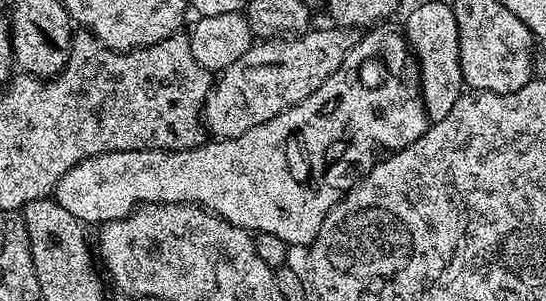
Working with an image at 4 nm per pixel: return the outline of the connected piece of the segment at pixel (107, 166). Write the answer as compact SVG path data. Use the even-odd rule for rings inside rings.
M375 27L364 32L349 55L345 55L341 67L337 67L337 71L333 71L333 75L329 75L329 79L325 79L309 99L281 111L281 115L269 119L269 123L261 123L261 127L253 127L253 131L245 131L245 135L240 137L207 139L195 149L182 149L176 153L167 149L98 153L61 175L53 199L61 203L69 215L94 227L128 217L140 205L201 205L252 234L277 235L277 239L285 239L288 246L310 246L317 231L321 231L321 223L325 223L325 215L329 215L344 193L359 184L365 170L372 164L371 152L379 148L387 149L383 151L403 149L421 139L428 127L417 80L419 68L411 46L401 39L400 30L398 33L395 29L383 28L387 27ZM378 53L399 53L400 81L383 81L376 89L370 89L359 78L359 64L366 57L375 57Z

